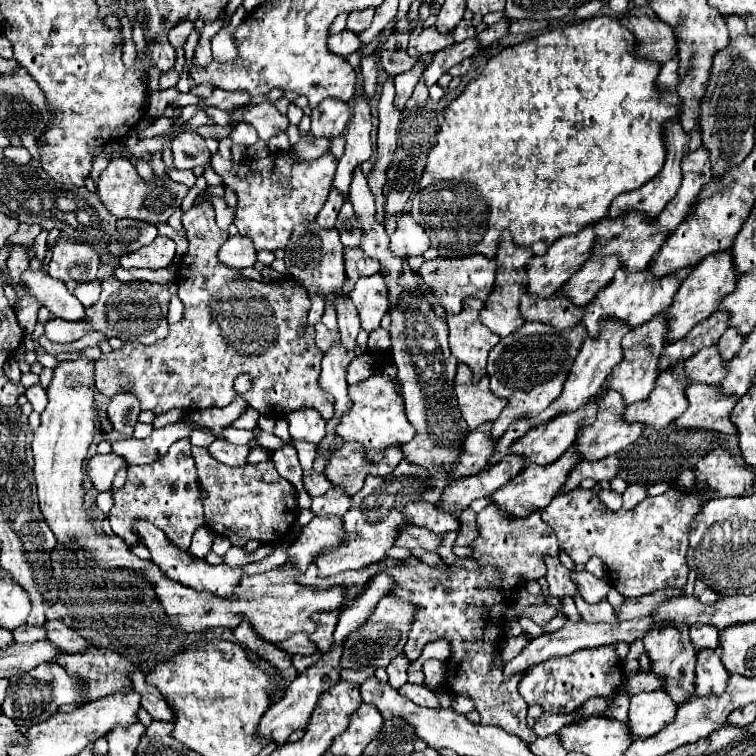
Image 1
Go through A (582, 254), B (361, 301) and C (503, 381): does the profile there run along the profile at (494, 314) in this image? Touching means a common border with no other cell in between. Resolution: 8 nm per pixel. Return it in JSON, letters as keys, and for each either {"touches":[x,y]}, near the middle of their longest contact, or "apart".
{"A":{"touches":[525,279]},"B":"apart","C":{"touches":[513,332]}}

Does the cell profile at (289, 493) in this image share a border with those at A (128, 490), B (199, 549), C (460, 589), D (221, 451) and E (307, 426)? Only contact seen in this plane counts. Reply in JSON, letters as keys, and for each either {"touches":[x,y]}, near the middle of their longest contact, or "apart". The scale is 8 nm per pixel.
{"A":{"touches":[195,469]},"B":{"touches":[210,529]},"C":"apart","D":{"touches":[223,462]},"E":"apart"}

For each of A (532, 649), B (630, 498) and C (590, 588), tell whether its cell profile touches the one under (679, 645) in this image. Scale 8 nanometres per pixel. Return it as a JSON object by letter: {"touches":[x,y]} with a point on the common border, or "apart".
{"A":{"touches":[648,631]},"B":"apart","C":"apart"}

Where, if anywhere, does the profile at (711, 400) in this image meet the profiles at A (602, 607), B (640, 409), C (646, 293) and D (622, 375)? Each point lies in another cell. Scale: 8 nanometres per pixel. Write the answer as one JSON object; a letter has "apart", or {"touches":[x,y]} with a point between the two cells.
{"A":"apart","B":{"touches":[687,403]},"C":"apart","D":"apart"}

